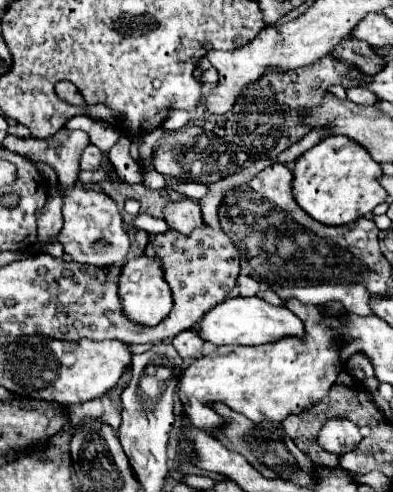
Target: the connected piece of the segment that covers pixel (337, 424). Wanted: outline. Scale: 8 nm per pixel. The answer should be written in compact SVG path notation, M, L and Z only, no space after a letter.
M330 419L318 433L318 443L332 453L344 455L360 443L362 435L358 427L346 419Z

